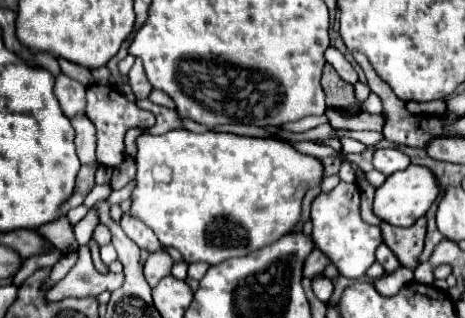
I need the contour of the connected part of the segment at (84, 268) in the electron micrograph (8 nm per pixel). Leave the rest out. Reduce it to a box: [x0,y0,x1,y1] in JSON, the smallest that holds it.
[46,246,124,300]

